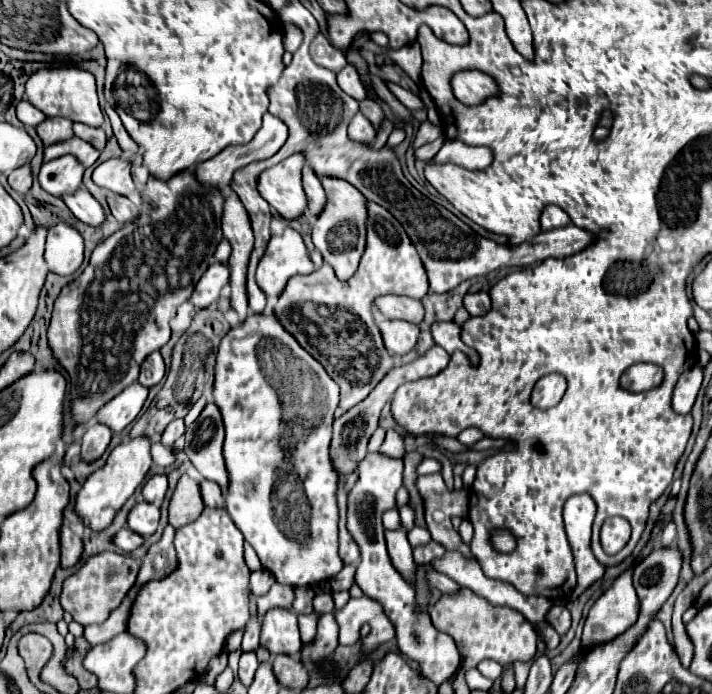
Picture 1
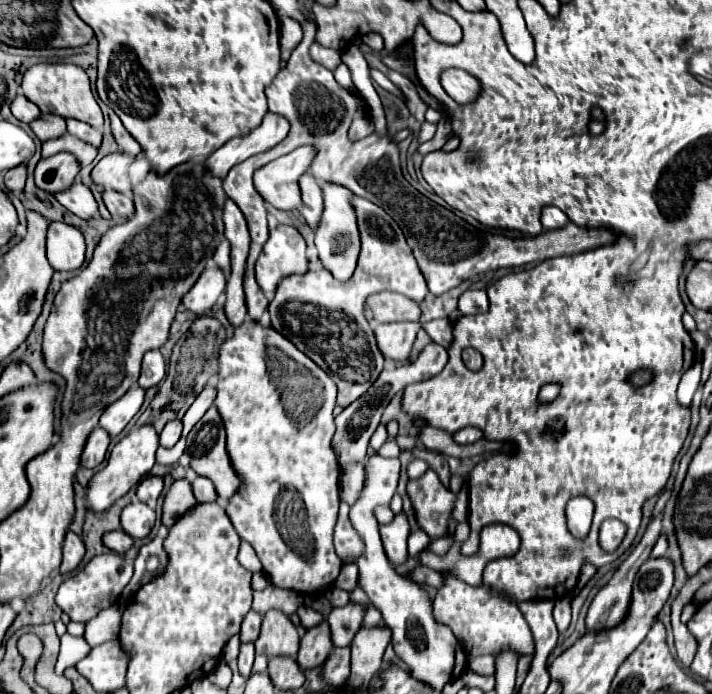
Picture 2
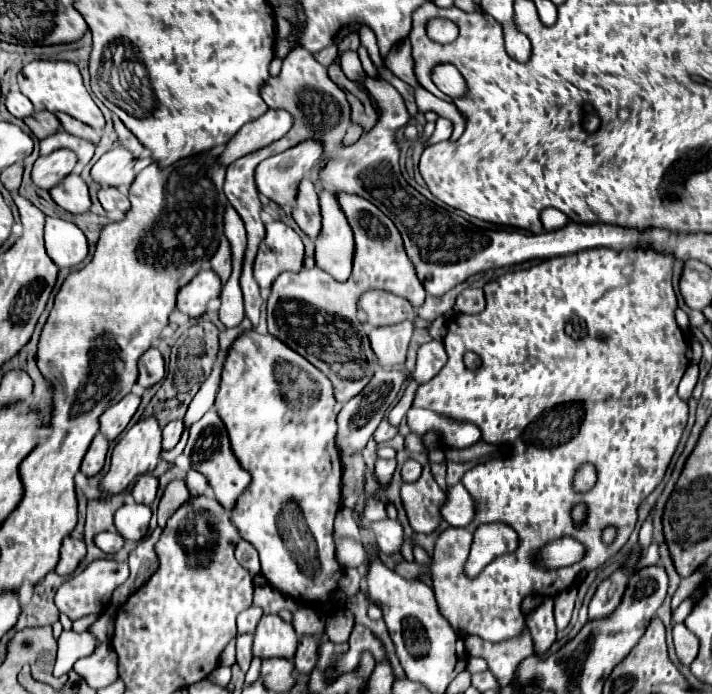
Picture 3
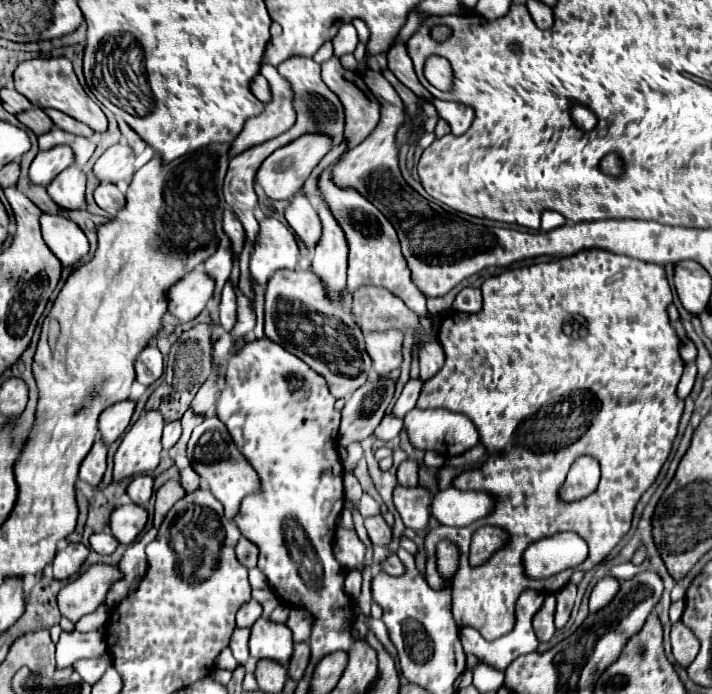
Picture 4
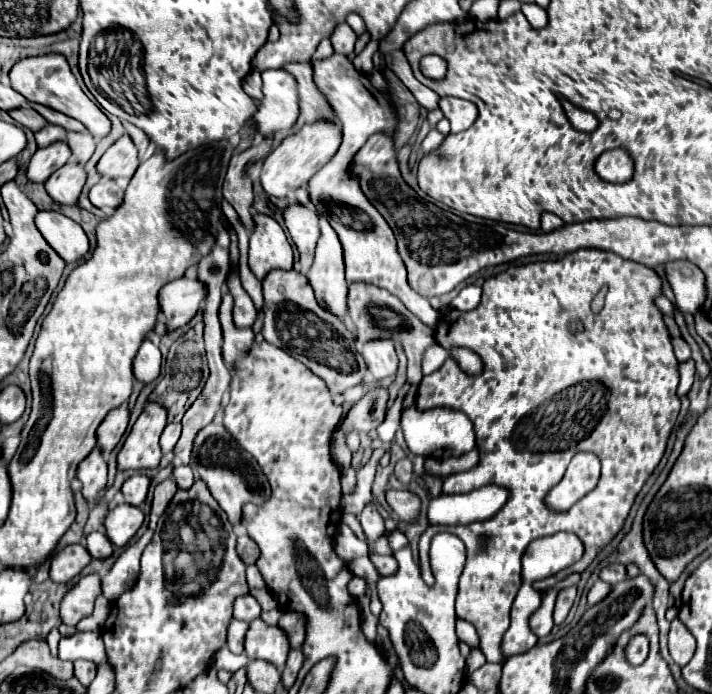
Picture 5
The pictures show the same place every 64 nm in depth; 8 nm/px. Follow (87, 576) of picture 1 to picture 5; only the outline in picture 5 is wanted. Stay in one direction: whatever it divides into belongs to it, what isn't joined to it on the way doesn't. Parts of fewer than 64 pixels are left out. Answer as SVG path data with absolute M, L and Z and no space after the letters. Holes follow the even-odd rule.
M90 574L80 578L80 582L64 596L62 608L60 608L60 618L68 626L76 626L82 618L92 614L92 606L96 596L100 594L100 576Z

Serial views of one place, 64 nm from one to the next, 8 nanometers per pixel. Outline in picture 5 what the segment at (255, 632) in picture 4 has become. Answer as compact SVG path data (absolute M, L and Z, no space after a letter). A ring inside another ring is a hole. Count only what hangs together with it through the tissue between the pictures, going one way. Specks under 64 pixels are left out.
M256 618L250 622L244 650L248 658L260 658L272 662L278 670L284 668L288 656L288 640L286 634L278 626L268 626L264 620Z

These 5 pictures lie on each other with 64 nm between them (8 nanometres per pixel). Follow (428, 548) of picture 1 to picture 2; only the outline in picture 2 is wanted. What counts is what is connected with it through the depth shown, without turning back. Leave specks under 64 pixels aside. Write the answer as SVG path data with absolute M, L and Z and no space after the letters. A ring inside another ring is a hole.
M448 534L448 536L444 536L444 538L432 540L430 550L432 550L434 554L438 554L438 556L444 556L444 554L450 550L450 546L452 546L454 542L456 542L456 540L454 540L454 534Z

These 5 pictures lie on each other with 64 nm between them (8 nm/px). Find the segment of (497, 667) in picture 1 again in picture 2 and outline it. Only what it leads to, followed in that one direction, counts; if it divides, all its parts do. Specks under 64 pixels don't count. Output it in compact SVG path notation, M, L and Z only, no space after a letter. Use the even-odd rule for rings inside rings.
M492 655L479 656L468 663L468 667L480 675L494 675L495 658Z

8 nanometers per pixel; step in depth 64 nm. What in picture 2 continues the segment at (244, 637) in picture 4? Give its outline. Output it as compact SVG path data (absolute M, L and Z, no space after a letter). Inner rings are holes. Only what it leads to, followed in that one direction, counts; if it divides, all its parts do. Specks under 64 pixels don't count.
M242 642L240 644L240 656L238 656L238 670L244 678L250 676L252 670L252 662L254 662L254 644Z

